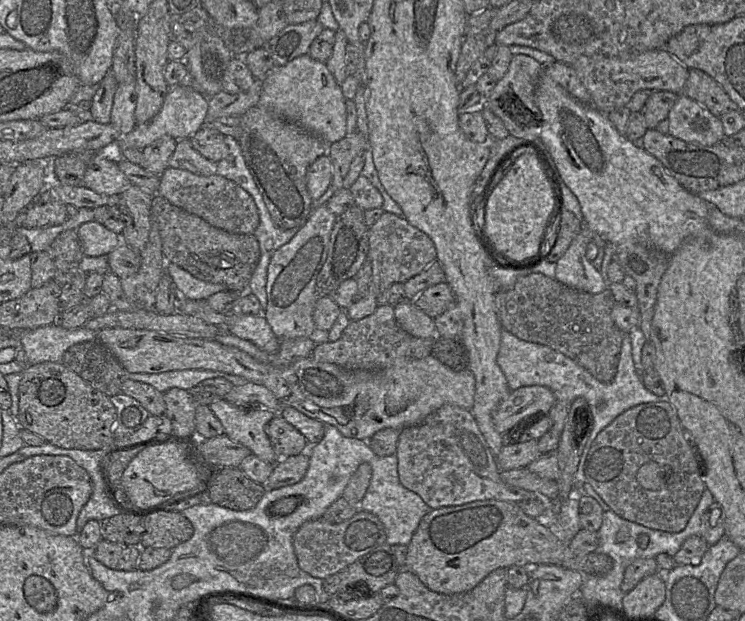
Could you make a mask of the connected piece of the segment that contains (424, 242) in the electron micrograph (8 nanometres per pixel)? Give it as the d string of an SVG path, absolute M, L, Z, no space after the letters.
M384 212L369 227L369 249L366 260L371 263L372 282L378 305L388 304L388 291L394 283L405 283L436 260L433 241L422 231L408 223L402 216Z

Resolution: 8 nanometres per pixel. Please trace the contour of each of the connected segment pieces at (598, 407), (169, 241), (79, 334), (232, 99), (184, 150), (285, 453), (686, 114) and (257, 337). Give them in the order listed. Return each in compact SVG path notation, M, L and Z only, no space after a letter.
M503 328L497 363L505 375L511 391L525 386L539 385L548 387L554 393L557 402L570 404L578 397L586 399L594 417L594 426L584 447L579 465L585 465L598 434L619 415L637 405L667 399L666 395L659 397L647 390L641 381L641 373L635 368L632 358L632 343L629 334L623 335L617 373L609 383L600 382L566 355L546 345L521 340Z
M153 194L151 218L158 224L166 263L176 264L200 280L223 284L227 291L247 291L248 282L260 259L259 242L253 234L231 233L214 227L159 194Z
M57 323L30 331L7 331L19 336L27 365L42 362L62 363L64 353L73 345L96 339L96 331L85 327L65 329Z
M255 79L246 91L230 94L222 90L209 98L205 125L221 117L240 117L248 109L259 104L262 81Z
M189 138L177 140L175 151L167 167L185 169L200 176L217 174L217 163L205 158L195 150Z
M279 414L268 423L266 433L278 460L306 453L310 448L307 439Z
M684 94L679 95L667 119L668 134L687 143L713 146L725 137L720 118Z
M236 310L230 313L224 327L229 333L252 342L267 353L275 353L279 349L279 339L262 314L249 315Z

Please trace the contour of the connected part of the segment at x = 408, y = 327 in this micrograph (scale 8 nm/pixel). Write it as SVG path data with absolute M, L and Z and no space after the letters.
M403 300L394 307L398 325L408 334L418 338L440 338L434 319L425 314L413 301Z

